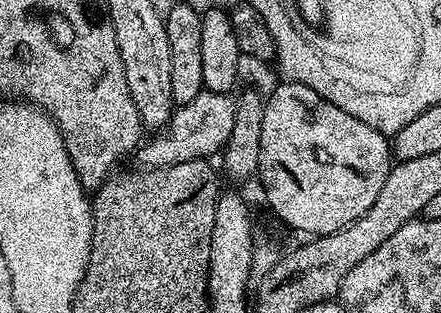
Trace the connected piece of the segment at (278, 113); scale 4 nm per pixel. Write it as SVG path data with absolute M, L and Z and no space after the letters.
M281 82L281 85L273 93L268 93L265 109L263 110L263 134L259 137L259 166L257 170L259 181L261 180L262 186L265 187L265 200L269 203L270 210L287 227L294 228L297 232L309 232L305 234L316 238L331 234L335 230L363 218L363 214L367 214L367 210L371 210L375 198L379 198L379 190L383 190L383 182L387 178L390 167L391 144L386 136L381 132L377 132L371 126L367 126L367 122L359 122L359 118L351 118L351 114L339 110L339 106L331 106L331 102L327 102L327 98L319 98L319 94L315 94L315 90L311 90L302 84Z

